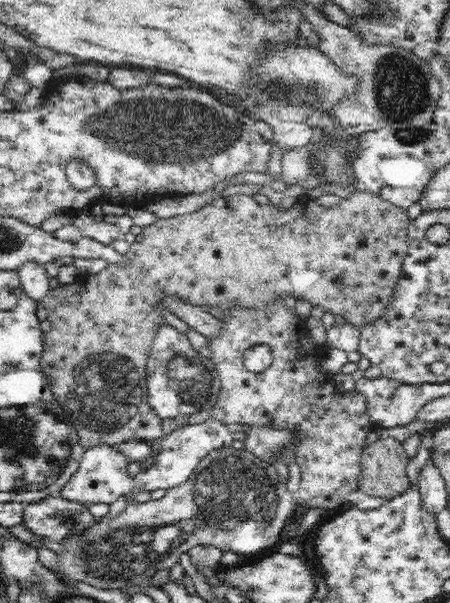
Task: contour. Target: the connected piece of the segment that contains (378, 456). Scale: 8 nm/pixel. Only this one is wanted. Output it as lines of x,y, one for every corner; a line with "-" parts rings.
397,437
379,438
375,443
368,445
362,454
362,477
360,480
360,489
371,496
391,500
393,497
404,493
409,486
407,476
407,463
403,443

